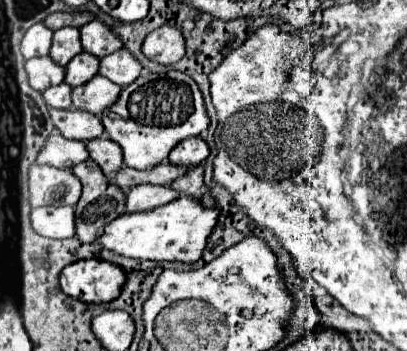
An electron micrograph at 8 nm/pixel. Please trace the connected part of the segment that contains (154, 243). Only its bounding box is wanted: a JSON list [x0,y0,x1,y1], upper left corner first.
[98,196,218,264]

